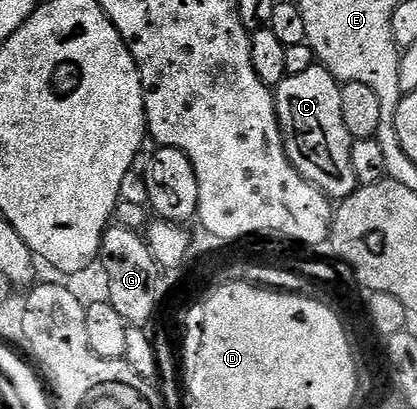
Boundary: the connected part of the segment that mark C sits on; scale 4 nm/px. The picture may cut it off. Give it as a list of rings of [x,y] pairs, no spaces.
[[[322,65],[305,69],[305,73],[288,75],[273,91],[289,161],[332,201],[347,199],[360,186],[349,157],[353,140],[349,129],[345,129],[345,117],[341,117],[342,92],[340,80]]]

